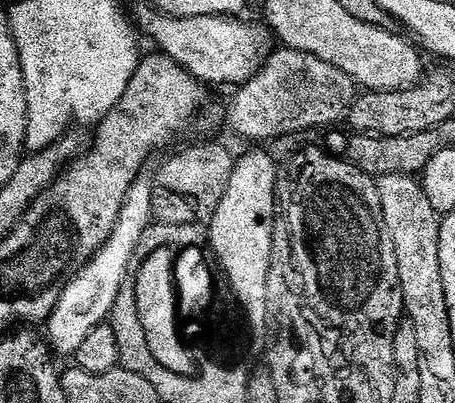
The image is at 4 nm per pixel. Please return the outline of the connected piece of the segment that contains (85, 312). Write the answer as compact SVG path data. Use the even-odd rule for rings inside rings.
M146 174L139 176L132 190L128 190L128 198L120 210L108 242L68 282L64 294L60 294L60 302L56 302L48 321L48 343L55 353L63 352L67 358L73 357L74 352L80 350L84 338L88 338L88 334L92 334L92 330L96 330L96 326L100 326L109 317L116 302L116 294L120 294L122 283L131 275L130 263L135 263L136 246L140 246L144 230L148 230L154 220L153 193L151 177Z

